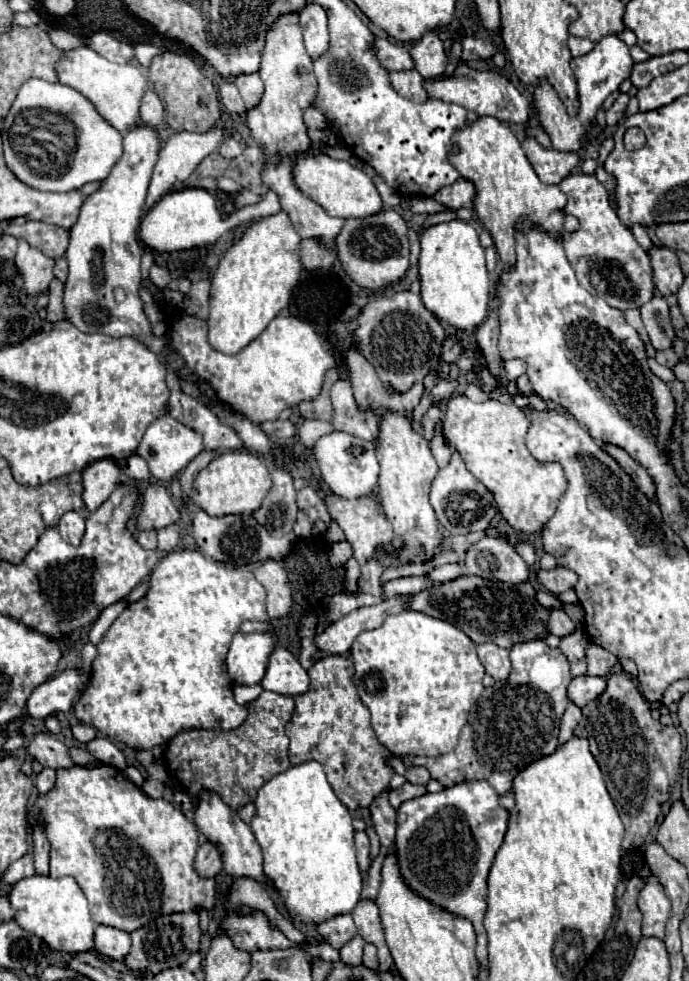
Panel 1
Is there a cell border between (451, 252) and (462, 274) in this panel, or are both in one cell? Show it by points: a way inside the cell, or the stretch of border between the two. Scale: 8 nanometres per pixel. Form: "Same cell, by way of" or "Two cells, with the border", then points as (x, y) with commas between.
Same cell, by way of (452, 258), (465, 268)

